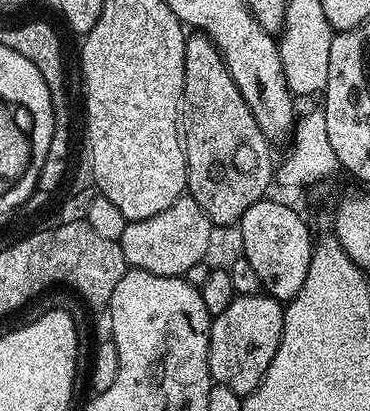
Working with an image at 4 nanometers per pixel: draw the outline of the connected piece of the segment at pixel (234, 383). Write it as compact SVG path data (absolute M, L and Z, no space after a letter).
M265 293L235 295L232 305L210 320L208 365L211 380L232 389L237 395L252 394L268 373L272 357L276 357L283 329L284 307L279 300Z

